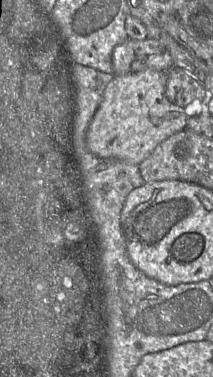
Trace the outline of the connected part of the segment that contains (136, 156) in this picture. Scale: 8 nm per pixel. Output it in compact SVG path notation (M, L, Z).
M148 69L114 75L88 127L88 148L100 158L130 161L138 166L163 140L186 128L183 109L165 95L165 72Z

